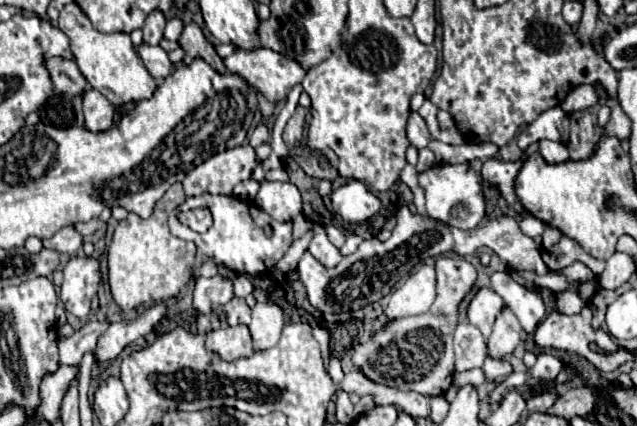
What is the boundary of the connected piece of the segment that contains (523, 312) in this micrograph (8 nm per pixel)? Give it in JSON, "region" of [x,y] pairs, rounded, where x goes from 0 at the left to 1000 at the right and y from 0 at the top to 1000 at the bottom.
{"region":[[[777,638],[771,648],[771,671],[793,704],[793,718],[802,723],[802,732],[815,746],[824,779],[837,779],[856,746],[849,695],[805,662],[796,638]]]}

